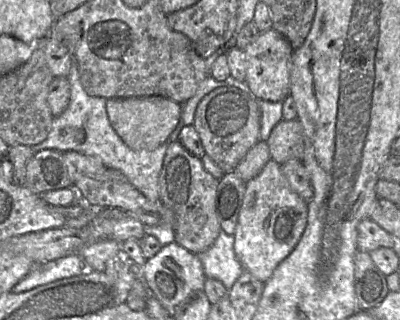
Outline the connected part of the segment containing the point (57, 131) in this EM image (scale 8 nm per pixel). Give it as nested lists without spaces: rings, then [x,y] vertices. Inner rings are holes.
[[[73,63],[68,80],[70,102],[60,116],[53,119],[52,129],[40,144],[31,146],[35,152],[54,149],[60,152],[76,151],[99,158],[106,166],[119,170],[146,198],[160,200],[159,174],[162,169],[168,144],[162,144],[152,151],[136,151],[128,147],[112,127],[106,109],[107,99],[91,96],[83,88],[77,66]]]

